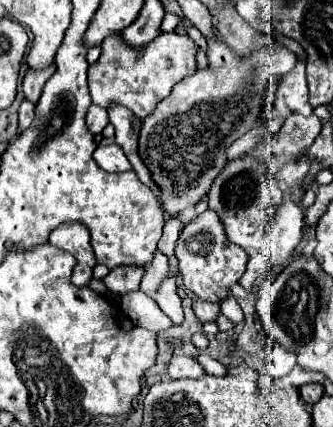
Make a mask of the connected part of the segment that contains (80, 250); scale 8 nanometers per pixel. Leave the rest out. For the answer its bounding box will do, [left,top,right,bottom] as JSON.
[49,222,95,286]

